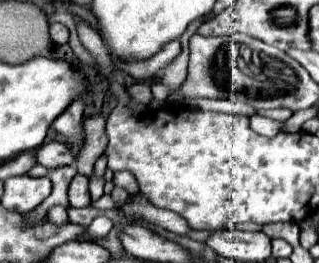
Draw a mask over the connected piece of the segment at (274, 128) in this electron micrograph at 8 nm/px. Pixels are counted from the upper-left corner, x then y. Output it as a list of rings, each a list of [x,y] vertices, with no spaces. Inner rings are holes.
[[[252,116],[250,118],[250,128],[262,136],[274,138],[284,130],[284,122],[280,120],[272,120],[272,118],[264,118],[264,116]]]

